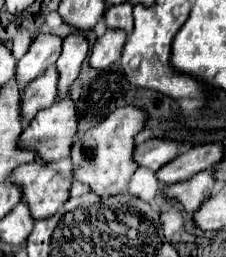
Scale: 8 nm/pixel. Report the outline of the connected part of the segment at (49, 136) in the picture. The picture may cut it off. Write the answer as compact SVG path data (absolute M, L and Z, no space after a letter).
M60 99L30 121L20 135L18 145L22 149L36 151L38 157L48 163L70 157L70 149L78 133L78 117L74 101Z

